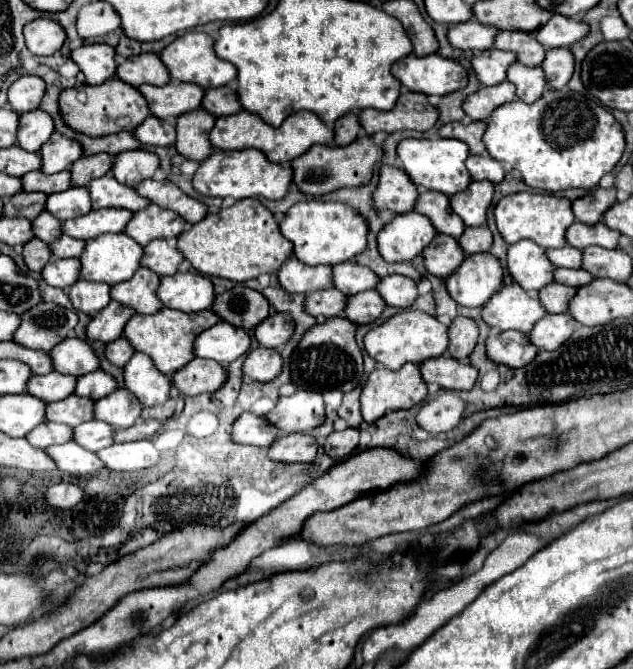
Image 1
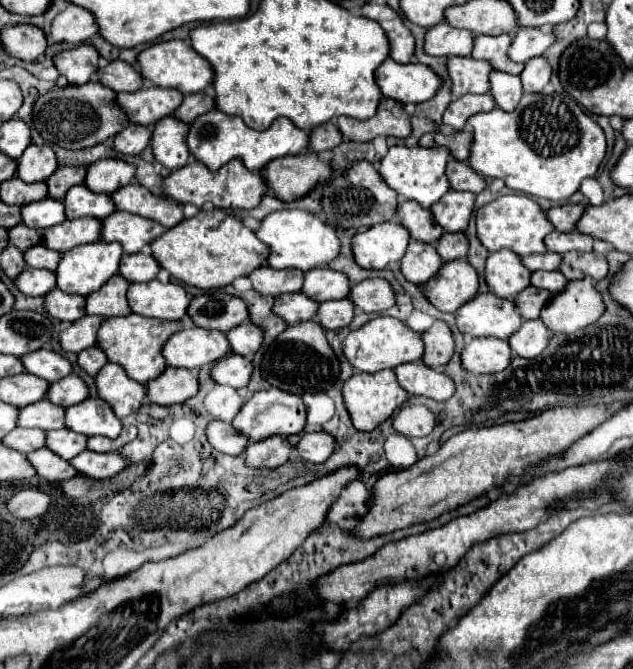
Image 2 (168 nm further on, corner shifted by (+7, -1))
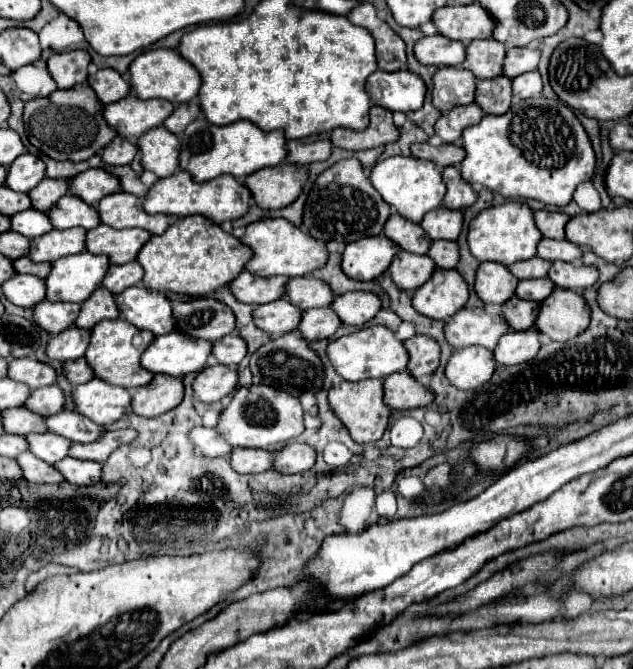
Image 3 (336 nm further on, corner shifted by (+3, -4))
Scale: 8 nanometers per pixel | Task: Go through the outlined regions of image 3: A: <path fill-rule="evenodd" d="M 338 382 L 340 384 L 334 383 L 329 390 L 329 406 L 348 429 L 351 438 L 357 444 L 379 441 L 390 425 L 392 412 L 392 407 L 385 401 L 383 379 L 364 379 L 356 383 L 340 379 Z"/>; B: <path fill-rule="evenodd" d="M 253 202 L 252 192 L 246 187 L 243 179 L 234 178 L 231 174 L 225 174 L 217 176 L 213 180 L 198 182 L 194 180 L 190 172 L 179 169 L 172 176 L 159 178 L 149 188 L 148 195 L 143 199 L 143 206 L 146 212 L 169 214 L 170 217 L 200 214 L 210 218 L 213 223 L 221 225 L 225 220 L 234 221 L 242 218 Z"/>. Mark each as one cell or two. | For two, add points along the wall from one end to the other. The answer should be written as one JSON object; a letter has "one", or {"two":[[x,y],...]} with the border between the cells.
{"A":"one","B":"one"}

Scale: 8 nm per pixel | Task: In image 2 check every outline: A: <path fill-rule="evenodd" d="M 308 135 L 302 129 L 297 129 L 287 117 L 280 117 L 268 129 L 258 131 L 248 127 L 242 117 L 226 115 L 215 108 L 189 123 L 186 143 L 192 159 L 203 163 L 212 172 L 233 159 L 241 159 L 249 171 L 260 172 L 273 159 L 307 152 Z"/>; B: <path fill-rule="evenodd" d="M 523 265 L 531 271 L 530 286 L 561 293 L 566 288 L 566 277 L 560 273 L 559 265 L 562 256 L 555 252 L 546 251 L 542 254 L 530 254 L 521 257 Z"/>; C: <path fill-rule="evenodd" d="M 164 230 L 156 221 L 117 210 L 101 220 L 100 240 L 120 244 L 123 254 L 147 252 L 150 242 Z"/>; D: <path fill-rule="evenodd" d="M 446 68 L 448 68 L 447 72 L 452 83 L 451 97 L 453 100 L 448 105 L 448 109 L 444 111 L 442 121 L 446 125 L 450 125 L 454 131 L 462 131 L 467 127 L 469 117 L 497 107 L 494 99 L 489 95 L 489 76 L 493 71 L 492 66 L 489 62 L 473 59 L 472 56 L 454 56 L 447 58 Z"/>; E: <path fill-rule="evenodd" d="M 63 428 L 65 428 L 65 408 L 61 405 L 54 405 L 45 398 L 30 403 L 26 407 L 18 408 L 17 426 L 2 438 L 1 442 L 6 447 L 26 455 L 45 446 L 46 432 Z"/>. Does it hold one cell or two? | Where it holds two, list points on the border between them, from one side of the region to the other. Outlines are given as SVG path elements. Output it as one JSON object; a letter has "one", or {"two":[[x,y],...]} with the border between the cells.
{"A":"one","B":{"two":[[558,270],[536,270],[531,272]]},"C":"one","D":{"two":[[488,93],[466,93],[453,99]]},"E":{"two":[[17,426],[41,428],[45,432]]}}

